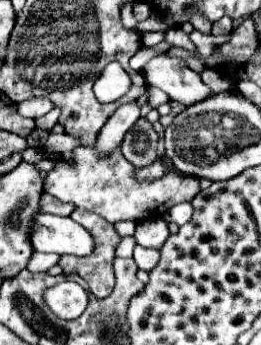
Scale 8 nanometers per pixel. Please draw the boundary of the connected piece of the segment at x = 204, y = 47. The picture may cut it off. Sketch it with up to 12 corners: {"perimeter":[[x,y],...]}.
{"perimeter":[[193,31],[189,37],[195,43],[201,59],[213,53],[215,35]]}

